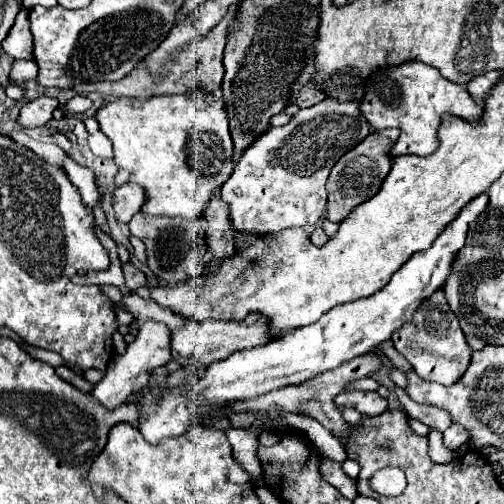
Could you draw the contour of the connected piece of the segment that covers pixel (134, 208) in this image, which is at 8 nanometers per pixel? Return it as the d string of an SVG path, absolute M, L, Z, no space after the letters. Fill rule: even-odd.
M126 183L126 185L118 187L112 193L112 207L114 207L116 219L120 223L128 223L140 211L144 199L146 199L144 189L140 189L140 185Z

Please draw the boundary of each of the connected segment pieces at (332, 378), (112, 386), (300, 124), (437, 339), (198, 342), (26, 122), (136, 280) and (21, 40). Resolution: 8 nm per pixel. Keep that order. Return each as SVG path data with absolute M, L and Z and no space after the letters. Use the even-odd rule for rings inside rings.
M366 353L364 357L356 357L356 361L348 361L348 365L340 365L340 369L332 369L328 373L322 373L316 377L316 381L304 381L304 385L290 385L288 389L278 389L276 393L268 393L268 397L260 397L260 401L252 401L252 405L236 403L230 411L248 411L248 409L274 409L280 407L288 413L306 413L312 415L316 421L320 421L336 439L348 439L352 433L352 427L346 423L342 413L334 407L334 395L342 393L346 385L360 377L374 375L378 369L382 369L382 357L378 353Z
M146 321L140 325L140 331L134 339L134 343L128 345L126 353L124 355L116 355L110 363L108 363L108 369L106 369L106 375L94 385L94 389L90 391L90 395L100 403L104 405L106 409L116 409L118 405L122 405L130 395L136 395L140 393L146 383L148 383L148 377L152 373L152 369L156 367L162 367L170 361L170 329L168 325L160 323L160 321Z
M324 99L322 103L300 109L290 123L282 127L270 127L264 131L252 145L242 153L238 159L232 177L222 185L220 195L222 201L230 207L230 221L232 227L238 231L258 231L258 233L276 233L284 227L292 225L314 225L326 209L326 179L334 163L340 155L354 149L362 139L366 139L370 133L370 125L360 113L360 107L356 101L350 103L336 103Z
M438 289L432 297L428 297L424 305L420 305L414 321L404 325L404 329L400 329L400 333L396 333L392 341L394 341L394 347L410 361L414 371L424 381L434 381L440 385L454 385L466 373L472 359L472 349L442 289Z
M248 315L244 321L234 321L234 319L206 319L206 321L196 321L196 319L186 319L182 327L172 331L172 349L184 357L200 357L204 365L210 365L212 361L220 361L230 357L236 351L242 349L252 349L256 345L268 343L272 337L268 337L268 325L264 317L260 315Z
M38 97L30 103L26 103L20 109L20 117L18 123L22 129L32 129L32 127L40 127L44 123L48 123L52 119L52 111L58 107L56 99L50 97Z
M126 263L126 265L122 265L122 269L124 269L124 279L126 279L126 287L130 289L130 291L136 291L138 287L140 287L140 279L146 279L146 275L142 273L142 271L138 271L132 263Z
M22 9L8 33L8 37L2 41L2 49L14 59L33 58L33 36L30 33L28 11Z

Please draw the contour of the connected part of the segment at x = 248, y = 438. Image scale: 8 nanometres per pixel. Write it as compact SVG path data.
M226 429L226 437L234 449L234 459L236 463L250 475L254 483L262 479L262 469L260 461L256 457L256 447L258 447L258 435L252 429Z

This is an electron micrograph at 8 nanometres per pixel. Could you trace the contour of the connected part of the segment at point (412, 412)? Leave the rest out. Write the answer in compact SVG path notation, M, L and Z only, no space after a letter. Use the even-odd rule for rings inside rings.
M399 386L395 387L395 393L409 417L418 419L424 425L434 428L441 433L452 425L452 419L448 417L448 411L412 401L406 391Z

